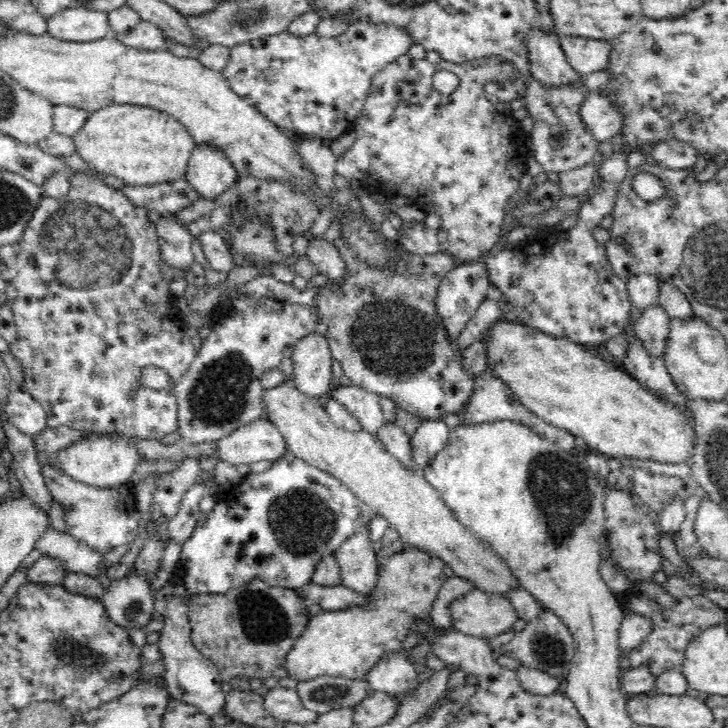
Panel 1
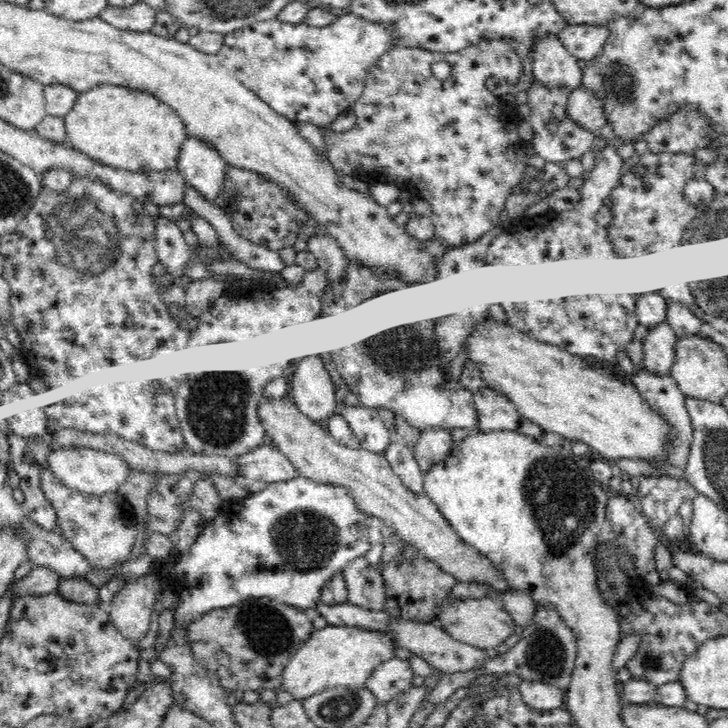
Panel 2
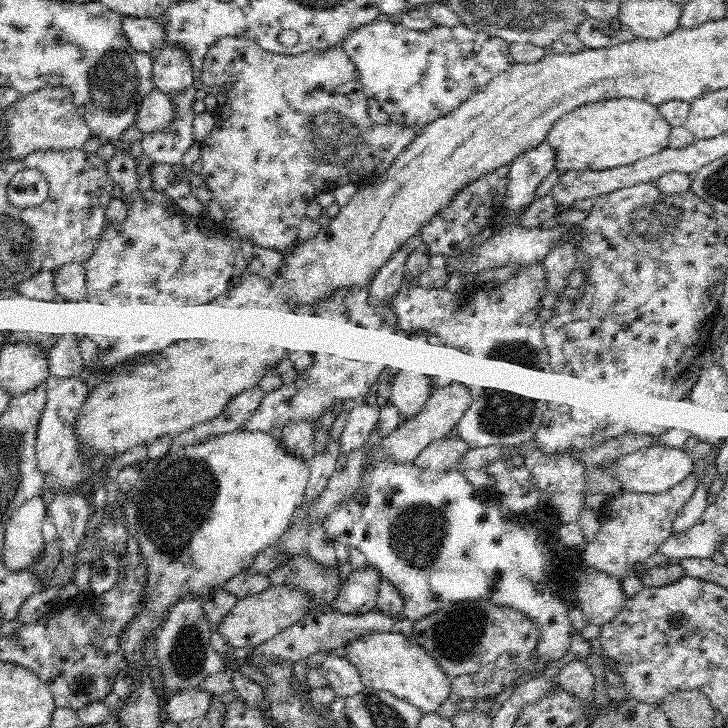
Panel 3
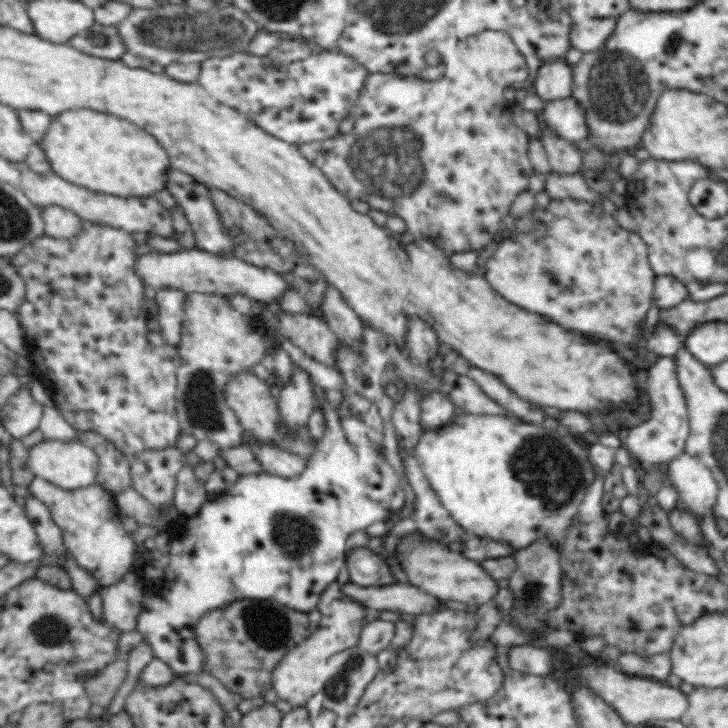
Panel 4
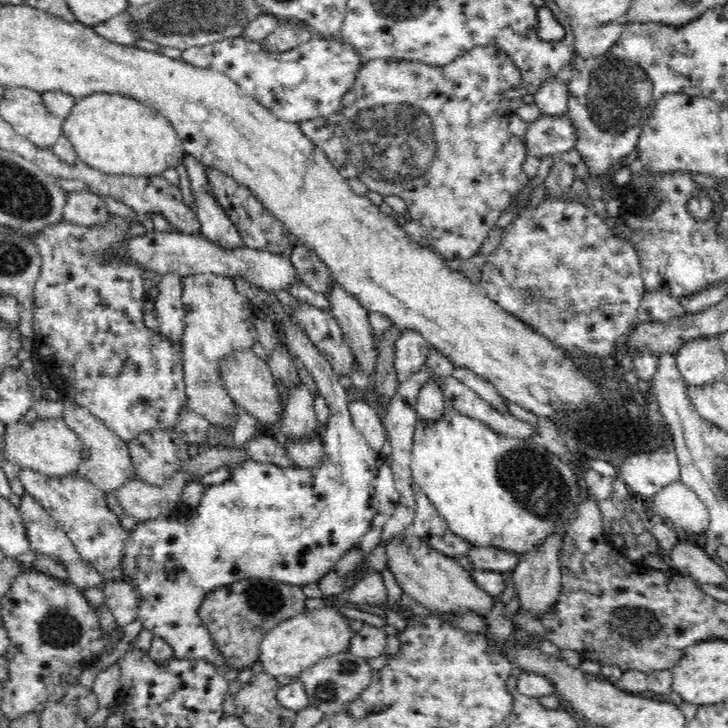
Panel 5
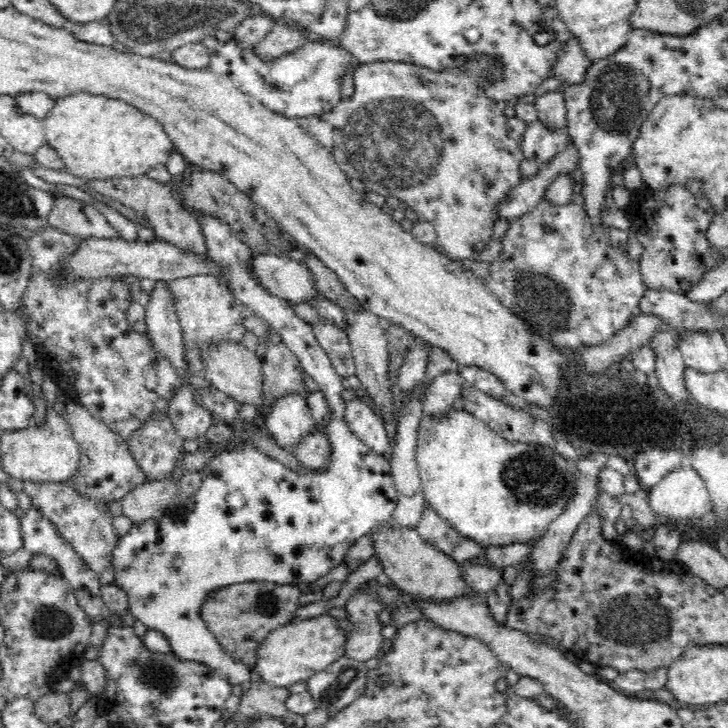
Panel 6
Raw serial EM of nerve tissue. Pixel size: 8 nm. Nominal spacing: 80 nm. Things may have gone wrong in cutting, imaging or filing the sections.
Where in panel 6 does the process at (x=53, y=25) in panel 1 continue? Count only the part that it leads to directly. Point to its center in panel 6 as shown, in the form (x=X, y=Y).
(x=81, y=1)

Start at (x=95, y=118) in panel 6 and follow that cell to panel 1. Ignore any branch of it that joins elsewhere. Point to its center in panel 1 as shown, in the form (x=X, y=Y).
(x=141, y=145)

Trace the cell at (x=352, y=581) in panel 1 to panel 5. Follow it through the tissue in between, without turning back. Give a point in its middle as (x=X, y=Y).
(x=368, y=590)

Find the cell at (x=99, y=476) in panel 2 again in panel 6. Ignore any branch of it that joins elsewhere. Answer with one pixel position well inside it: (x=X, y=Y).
(x=46, y=454)

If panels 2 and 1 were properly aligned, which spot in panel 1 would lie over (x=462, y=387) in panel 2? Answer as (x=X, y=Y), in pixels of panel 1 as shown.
(x=459, y=373)

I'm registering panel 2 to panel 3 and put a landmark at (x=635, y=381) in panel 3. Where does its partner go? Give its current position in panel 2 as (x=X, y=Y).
(x=101, y=404)

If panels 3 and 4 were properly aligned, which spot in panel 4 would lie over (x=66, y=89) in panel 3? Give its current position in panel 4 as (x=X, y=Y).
(x=668, y=97)

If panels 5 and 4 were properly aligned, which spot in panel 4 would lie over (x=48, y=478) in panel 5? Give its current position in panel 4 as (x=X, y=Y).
(x=57, y=489)

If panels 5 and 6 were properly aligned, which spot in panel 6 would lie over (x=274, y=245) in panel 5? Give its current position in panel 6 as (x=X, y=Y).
(x=279, y=252)

